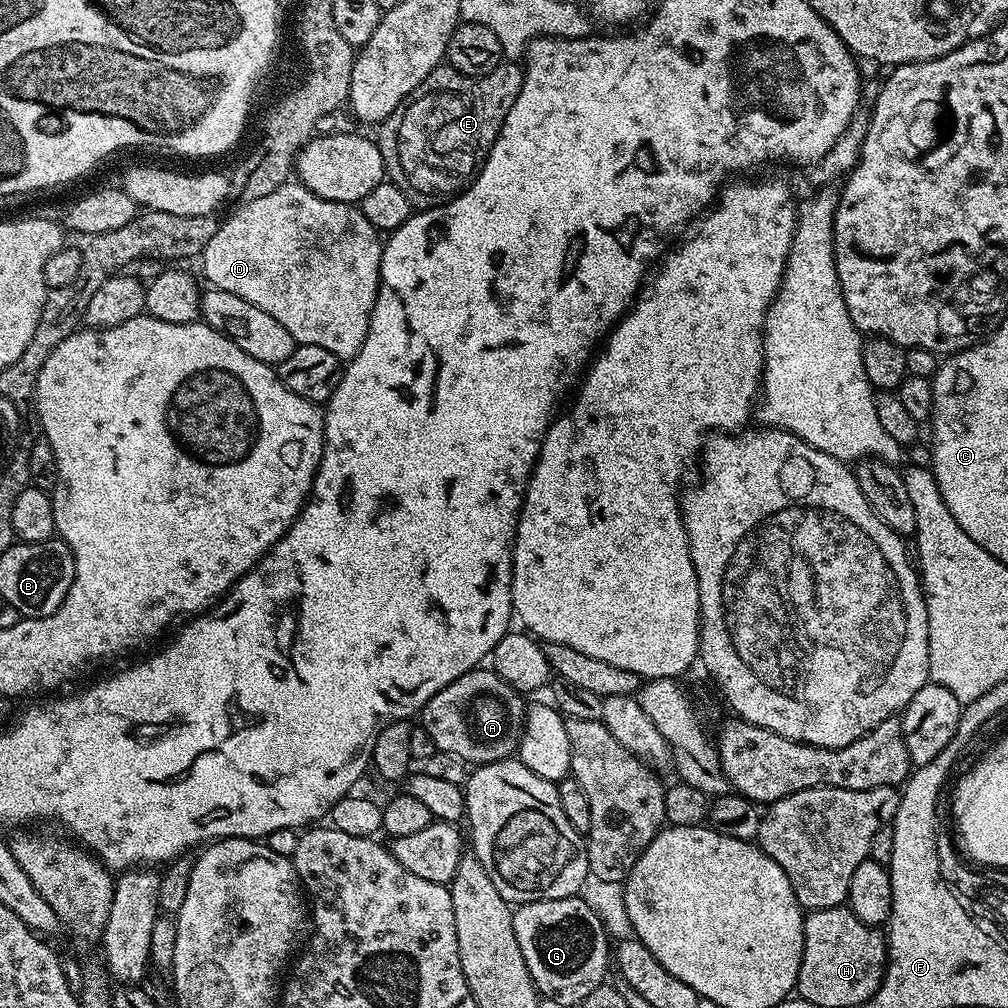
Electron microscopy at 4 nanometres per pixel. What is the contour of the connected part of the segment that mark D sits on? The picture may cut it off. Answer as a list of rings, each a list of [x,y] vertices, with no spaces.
[[[299,182],[278,186],[278,190],[270,190],[263,198],[239,205],[235,211],[229,220],[220,220],[220,229],[204,247],[202,261],[207,283],[242,298],[242,302],[250,302],[250,306],[258,306],[258,310],[266,310],[270,318],[290,330],[297,345],[322,346],[322,350],[330,350],[341,362],[356,356],[362,342],[366,342],[380,289],[384,245],[377,228],[366,222],[359,207],[318,197]]]

